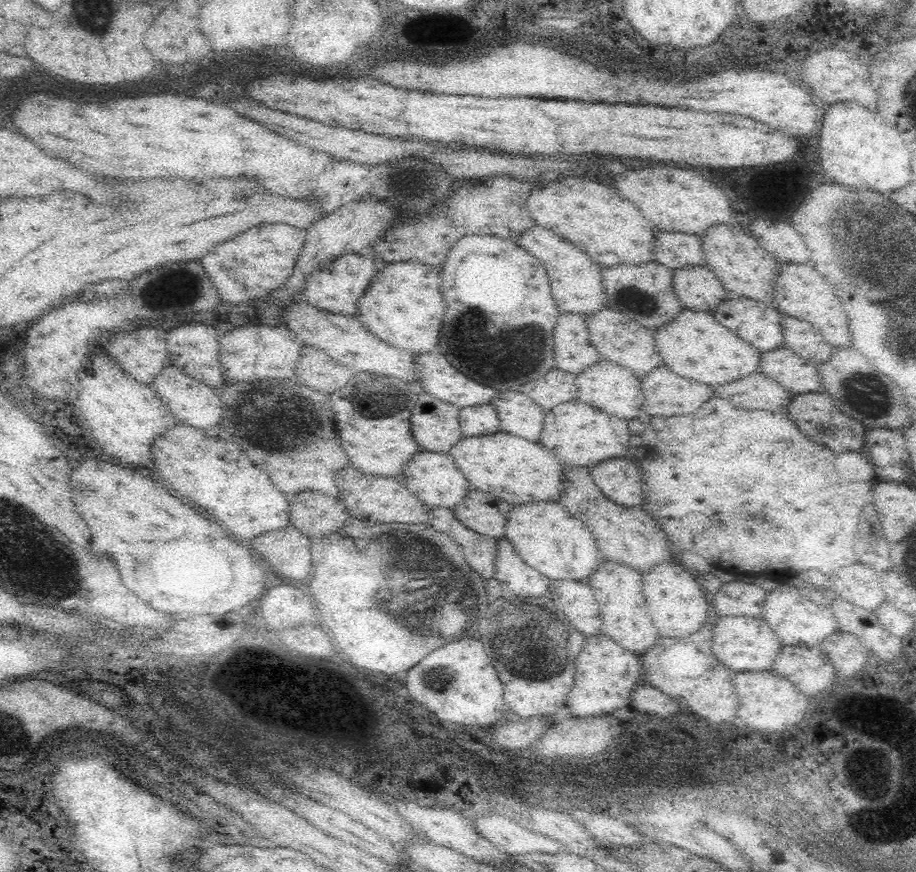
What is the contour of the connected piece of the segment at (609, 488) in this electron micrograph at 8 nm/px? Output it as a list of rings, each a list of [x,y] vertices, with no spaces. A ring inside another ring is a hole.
[[[635,454],[614,460],[602,460],[590,470],[594,483],[608,500],[624,507],[642,508],[641,470]]]

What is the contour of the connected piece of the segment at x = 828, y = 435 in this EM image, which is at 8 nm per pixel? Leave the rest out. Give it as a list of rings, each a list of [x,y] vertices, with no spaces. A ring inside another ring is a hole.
[[[806,392],[802,395],[796,395],[792,398],[790,406],[788,406],[788,414],[790,418],[798,425],[798,428],[812,438],[814,442],[824,445],[824,447],[838,452],[846,452],[848,450],[858,451],[863,447],[865,442],[865,427],[858,424],[857,420],[846,416],[840,406],[824,392]]]

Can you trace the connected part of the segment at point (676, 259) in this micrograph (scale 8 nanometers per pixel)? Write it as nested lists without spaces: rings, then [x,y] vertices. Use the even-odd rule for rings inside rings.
[[[655,230],[654,260],[671,269],[705,266],[702,238],[694,234]]]

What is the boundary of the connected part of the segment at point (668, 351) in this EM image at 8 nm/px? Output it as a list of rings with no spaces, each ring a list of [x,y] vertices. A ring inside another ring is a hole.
[[[684,308],[672,324],[666,324],[654,334],[656,348],[664,356],[666,366],[670,366],[670,370],[678,376],[704,382],[710,386],[722,386],[758,372],[761,353],[734,332],[730,332],[726,326],[718,324],[712,314]]]

